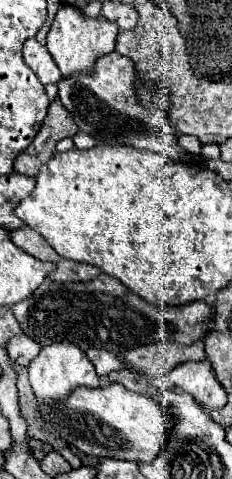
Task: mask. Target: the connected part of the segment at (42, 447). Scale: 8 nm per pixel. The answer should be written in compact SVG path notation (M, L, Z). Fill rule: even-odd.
M33 438L28 439L28 444L32 451L33 456L39 461L41 461L47 452L52 450L52 447L45 442L41 442L40 440L36 440Z

